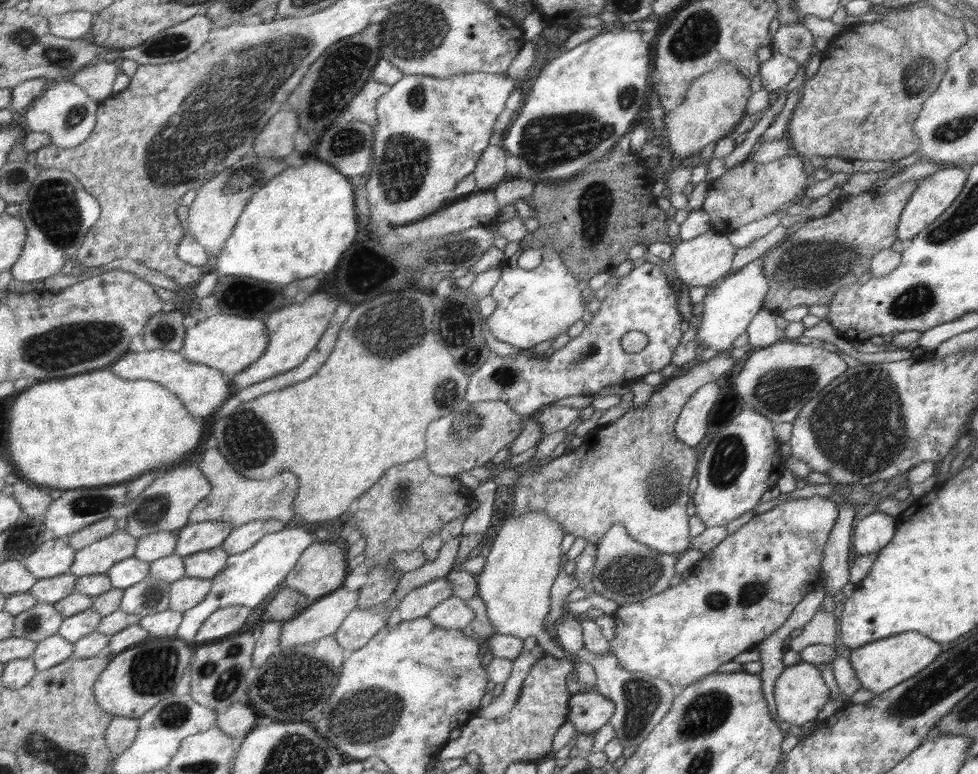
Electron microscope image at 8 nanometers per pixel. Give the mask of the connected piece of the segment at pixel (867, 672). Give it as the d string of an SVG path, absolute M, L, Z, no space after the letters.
M908 631L855 648L851 650L849 659L861 686L878 695L924 670L940 653L942 646L938 642L920 632Z

